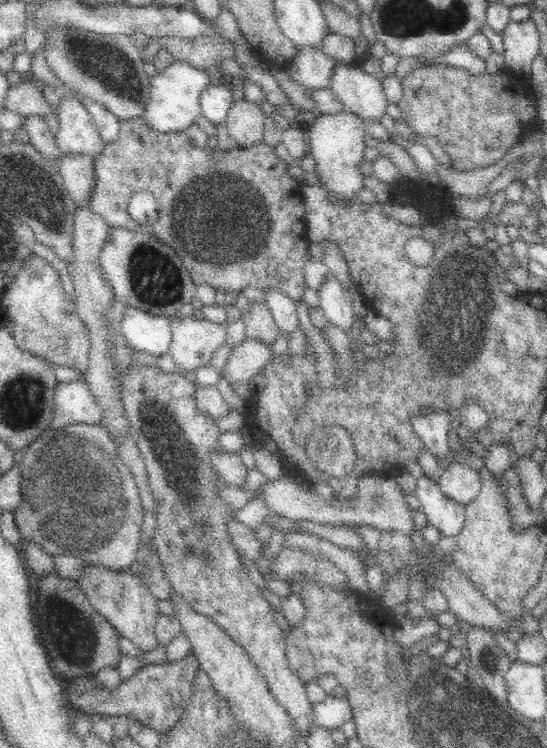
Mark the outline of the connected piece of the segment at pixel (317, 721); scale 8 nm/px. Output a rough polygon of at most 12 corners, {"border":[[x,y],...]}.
{"border":[[326,694],[312,705],[316,727],[340,729],[353,718],[347,698]]}

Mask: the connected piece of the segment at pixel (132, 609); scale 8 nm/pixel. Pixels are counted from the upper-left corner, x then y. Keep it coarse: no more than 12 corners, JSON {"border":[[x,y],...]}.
{"border":[[88,564],[78,587],[138,650],[156,650],[156,597],[140,577]]}

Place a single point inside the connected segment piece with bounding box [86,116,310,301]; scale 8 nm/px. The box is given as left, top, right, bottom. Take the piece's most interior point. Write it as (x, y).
(235, 217)

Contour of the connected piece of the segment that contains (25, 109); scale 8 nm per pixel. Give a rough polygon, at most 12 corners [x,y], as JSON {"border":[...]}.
{"border":[[30,81],[8,87],[1,108],[28,116],[56,113]]}

